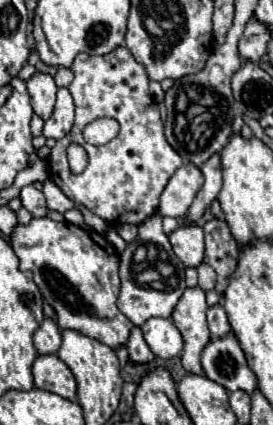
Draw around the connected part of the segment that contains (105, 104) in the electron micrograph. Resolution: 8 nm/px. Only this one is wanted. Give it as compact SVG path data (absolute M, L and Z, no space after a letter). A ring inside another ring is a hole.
M118 46L104 56L82 52L76 56L70 70L74 72L74 82L68 86L68 90L74 98L76 122L72 130L50 150L46 160L50 166L50 176L70 200L84 204L102 220L110 224L138 224L156 212L156 204L166 182L176 168L184 164L182 156L168 144L164 136L158 104L148 90L148 74L126 46ZM98 118L114 118L120 124L120 132L108 144L92 146L82 138L82 130L86 124ZM72 142L78 142L88 152L88 166L78 176L70 172L66 158L66 148Z

